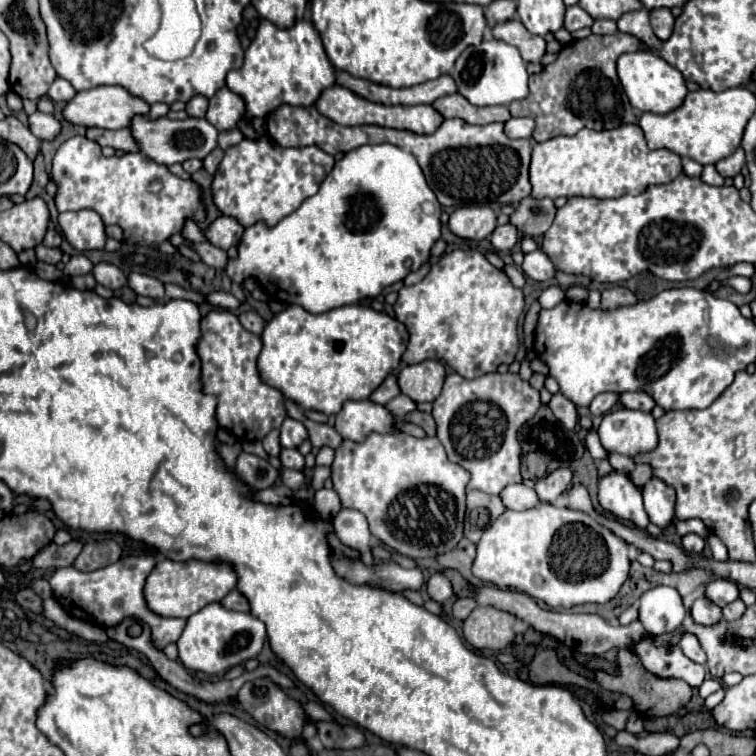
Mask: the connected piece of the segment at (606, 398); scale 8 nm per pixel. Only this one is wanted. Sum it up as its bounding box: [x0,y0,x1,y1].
[589,393,619,415]

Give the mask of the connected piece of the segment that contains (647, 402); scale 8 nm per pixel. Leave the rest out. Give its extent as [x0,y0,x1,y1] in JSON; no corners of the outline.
[621,391,655,413]

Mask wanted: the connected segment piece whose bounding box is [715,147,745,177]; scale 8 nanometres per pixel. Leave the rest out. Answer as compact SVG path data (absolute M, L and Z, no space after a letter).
M739 147L733 155L721 159L715 167L717 167L717 171L719 171L723 177L735 177L735 175L741 171L743 165L745 165L745 153L743 153L743 149Z

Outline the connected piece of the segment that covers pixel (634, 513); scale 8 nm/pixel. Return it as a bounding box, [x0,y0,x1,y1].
[599,471,649,529]

